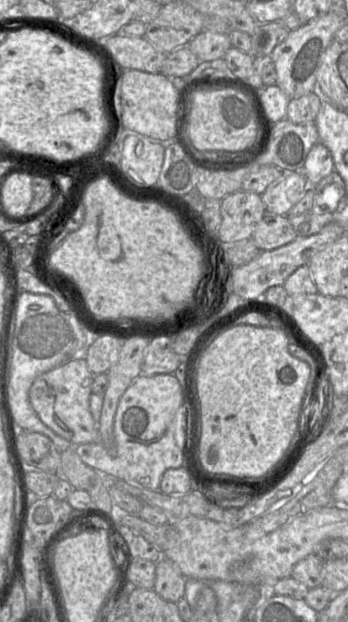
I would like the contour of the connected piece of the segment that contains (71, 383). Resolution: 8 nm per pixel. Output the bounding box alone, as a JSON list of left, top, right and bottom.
[29,359,98,446]

